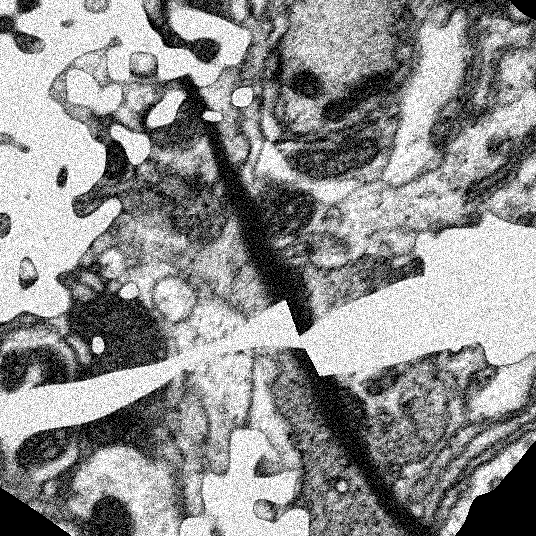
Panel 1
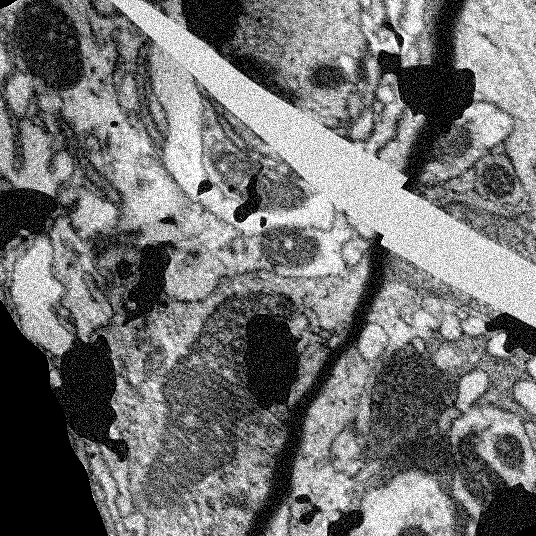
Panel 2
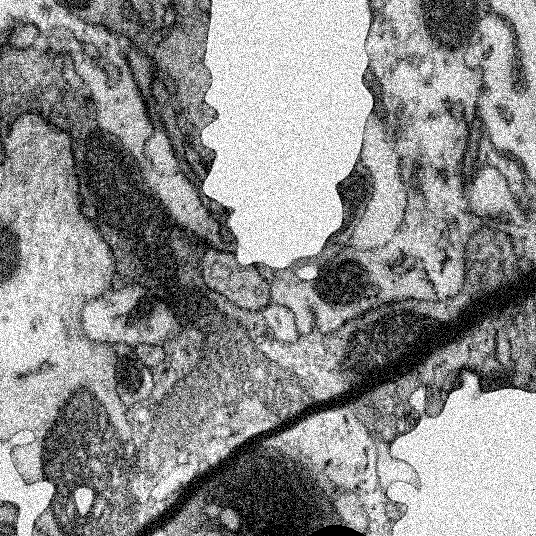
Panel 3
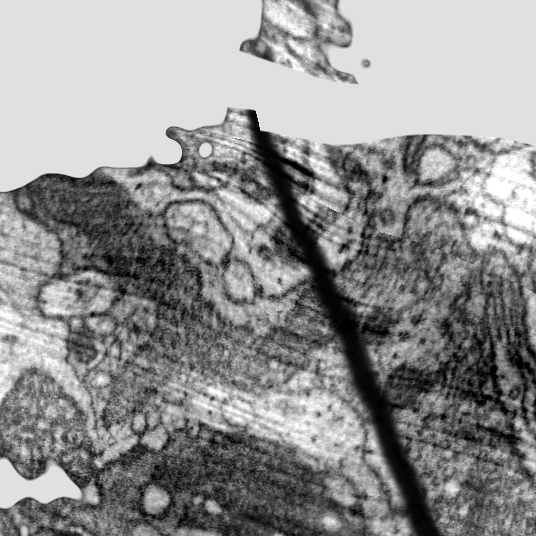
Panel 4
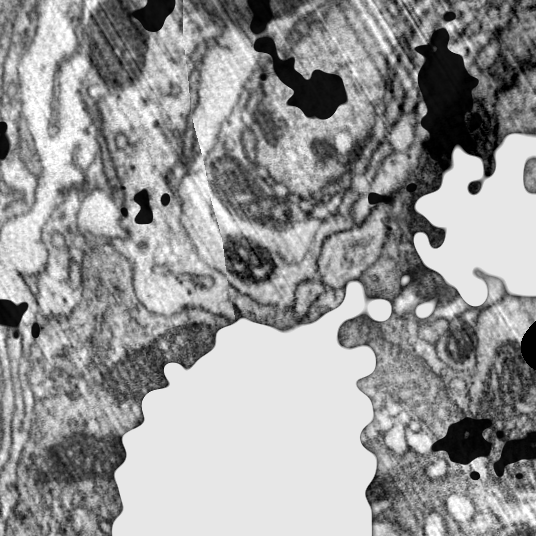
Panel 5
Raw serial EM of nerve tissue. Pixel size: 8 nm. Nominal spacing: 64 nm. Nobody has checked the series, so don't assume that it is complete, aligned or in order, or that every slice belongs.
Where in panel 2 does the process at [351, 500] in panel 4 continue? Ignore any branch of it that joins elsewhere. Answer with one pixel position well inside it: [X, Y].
[347, 447]

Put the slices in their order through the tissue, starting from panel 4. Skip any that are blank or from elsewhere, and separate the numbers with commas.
4, 3, 5, 2, 1

